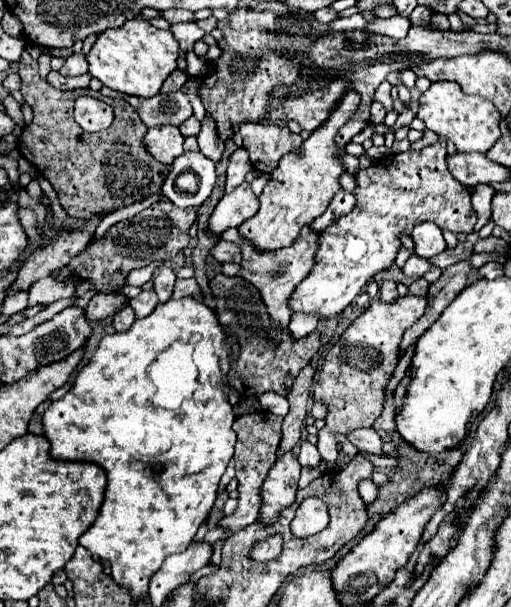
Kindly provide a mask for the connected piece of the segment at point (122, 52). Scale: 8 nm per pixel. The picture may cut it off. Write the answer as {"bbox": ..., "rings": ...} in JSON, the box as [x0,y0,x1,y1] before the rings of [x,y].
{"bbox":[85,19,179,99],"rings":[[[131,19],[127,25],[103,31],[85,57],[89,63],[89,73],[105,87],[125,95],[149,99],[159,93],[163,81],[177,69],[179,43],[169,29],[157,29],[147,21]]]}

